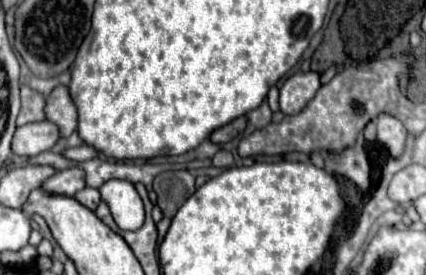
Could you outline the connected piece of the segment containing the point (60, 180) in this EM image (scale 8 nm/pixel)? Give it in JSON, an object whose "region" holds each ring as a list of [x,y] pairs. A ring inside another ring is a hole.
{"region":[[[70,167],[64,171],[56,171],[50,179],[42,183],[42,189],[46,193],[60,193],[72,197],[76,191],[86,187],[86,175],[80,167]]]}

